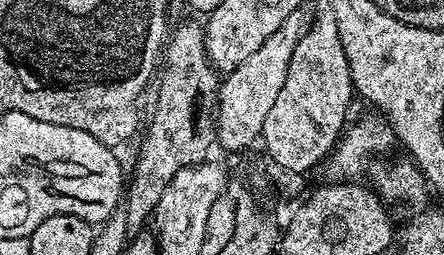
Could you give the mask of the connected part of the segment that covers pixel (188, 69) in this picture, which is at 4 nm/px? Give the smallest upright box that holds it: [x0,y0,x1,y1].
[126,22,222,237]

